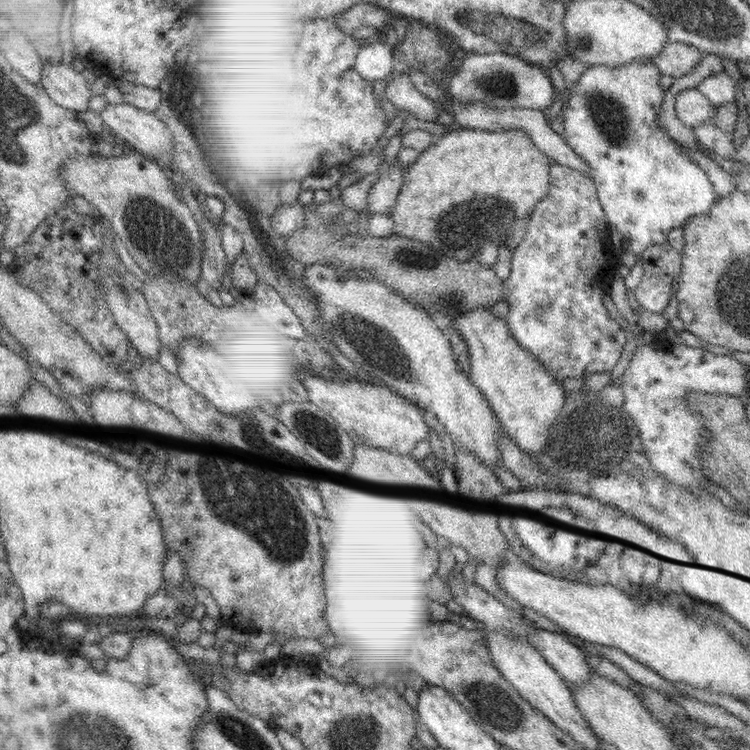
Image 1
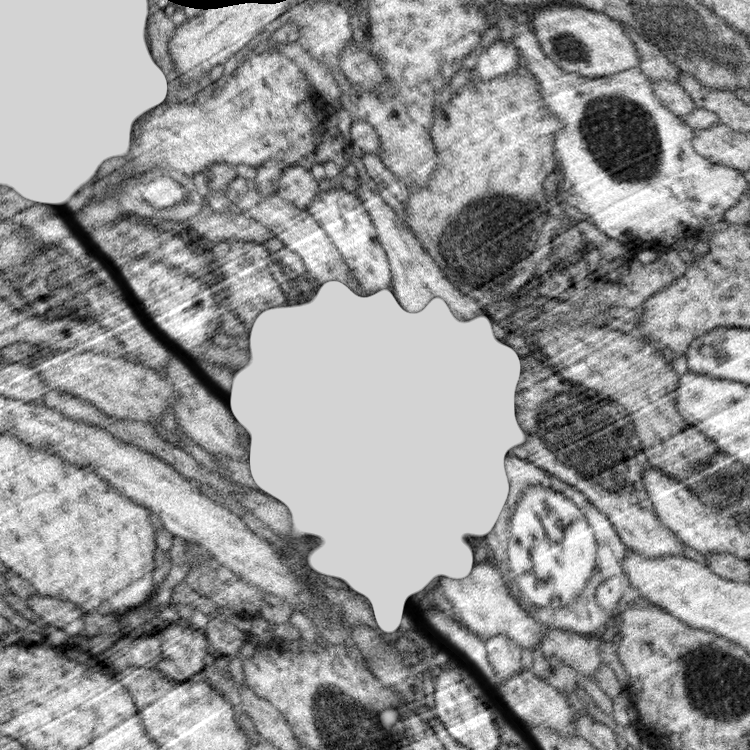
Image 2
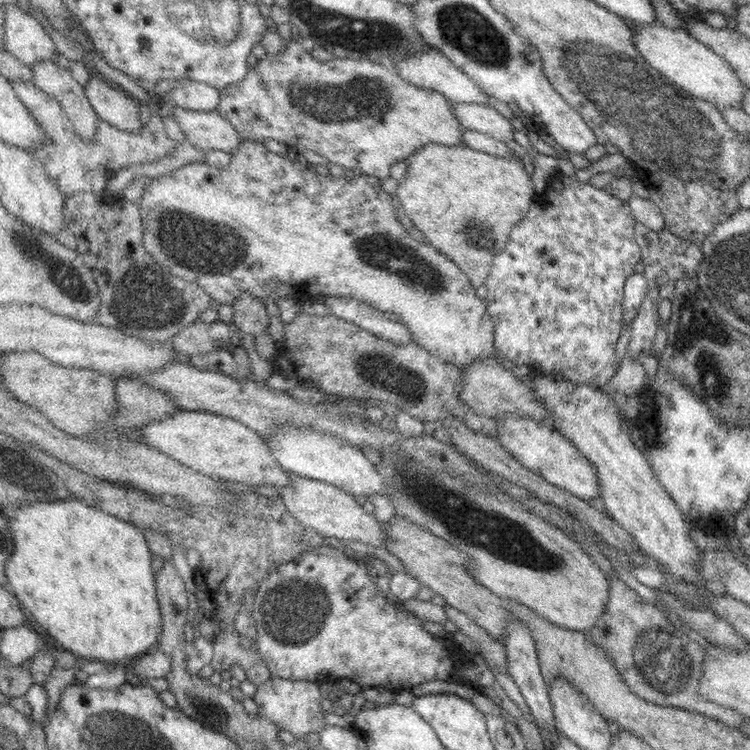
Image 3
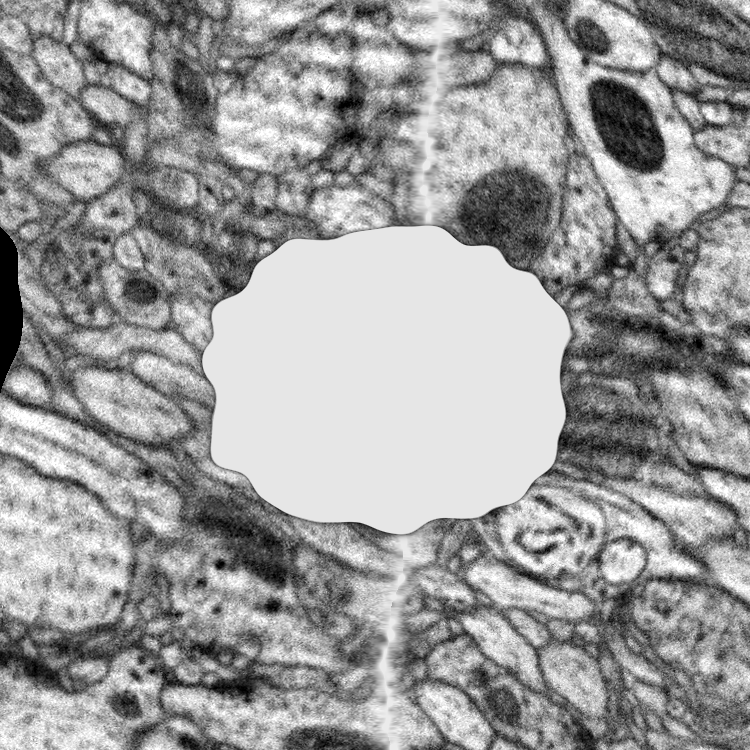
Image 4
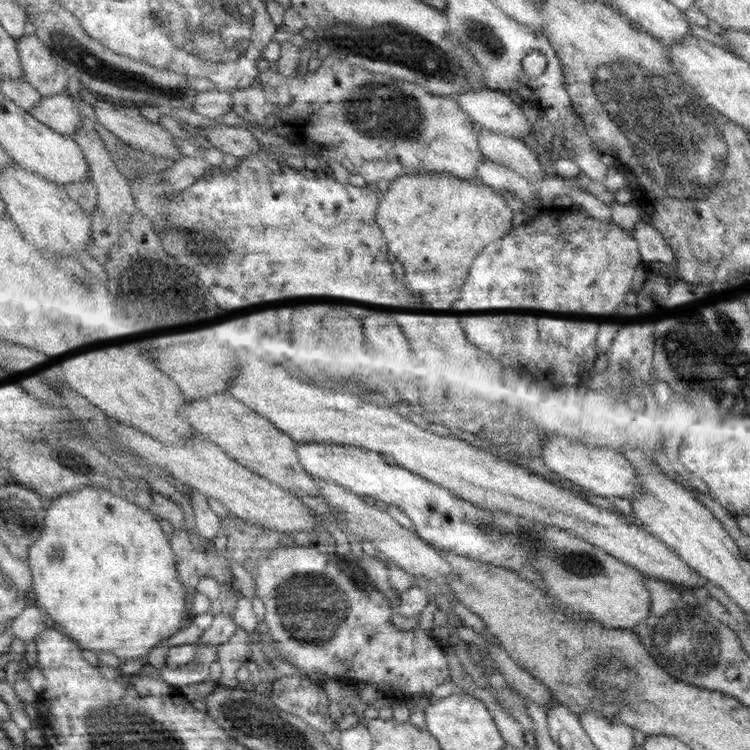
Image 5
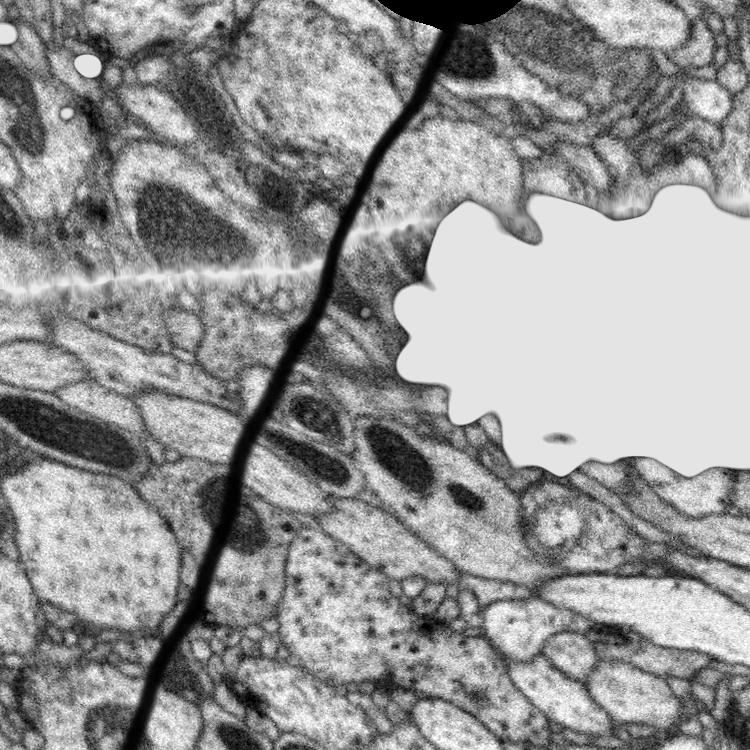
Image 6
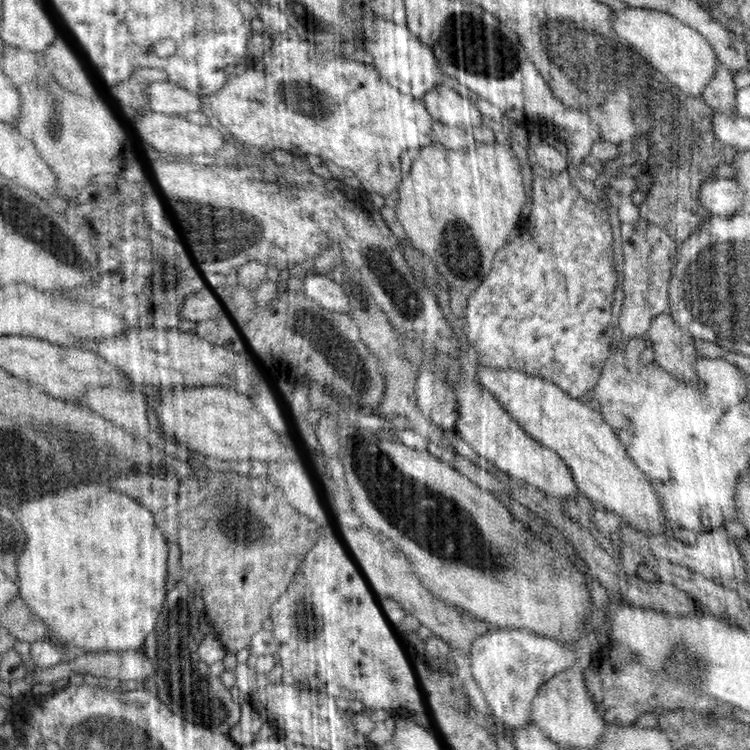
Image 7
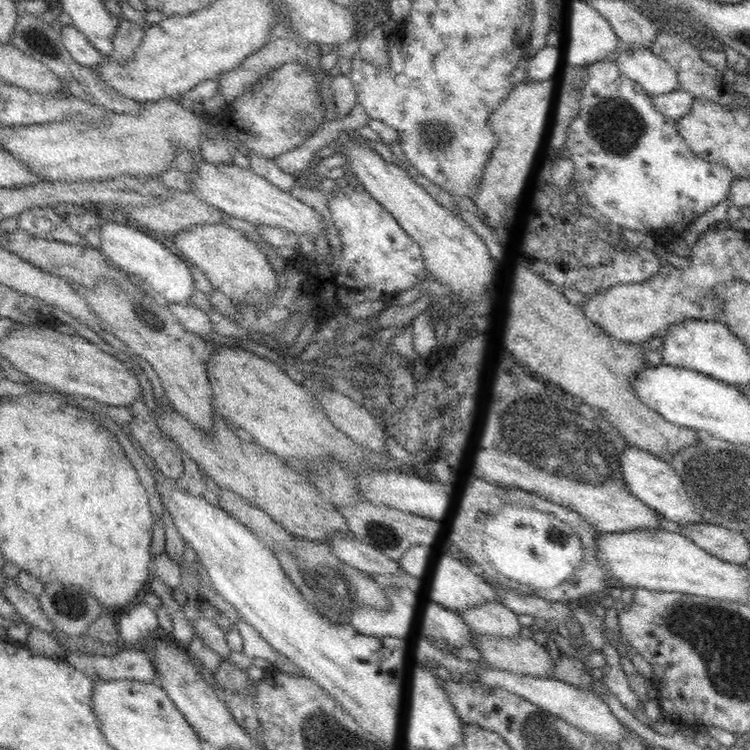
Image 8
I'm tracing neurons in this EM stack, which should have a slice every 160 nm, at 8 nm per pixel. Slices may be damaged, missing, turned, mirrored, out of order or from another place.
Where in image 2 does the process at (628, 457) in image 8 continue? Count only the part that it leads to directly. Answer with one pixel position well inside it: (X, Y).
(702, 528)

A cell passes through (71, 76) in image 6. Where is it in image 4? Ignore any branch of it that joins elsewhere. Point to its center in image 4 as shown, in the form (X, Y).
(67, 72)

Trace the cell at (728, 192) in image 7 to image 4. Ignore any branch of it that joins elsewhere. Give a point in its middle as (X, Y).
(640, 146)

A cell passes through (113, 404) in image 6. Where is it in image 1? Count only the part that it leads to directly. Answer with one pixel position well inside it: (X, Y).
(40, 404)

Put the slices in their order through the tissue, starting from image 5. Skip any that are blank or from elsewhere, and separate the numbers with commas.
5, 3, 7, 6, 1, 4, 2, 8

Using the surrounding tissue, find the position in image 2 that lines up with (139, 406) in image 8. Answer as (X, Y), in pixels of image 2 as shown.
(135, 412)

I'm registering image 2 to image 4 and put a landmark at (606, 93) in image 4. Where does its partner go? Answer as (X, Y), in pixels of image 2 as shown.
(596, 106)

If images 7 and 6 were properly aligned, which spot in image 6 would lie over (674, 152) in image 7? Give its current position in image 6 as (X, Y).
(669, 132)

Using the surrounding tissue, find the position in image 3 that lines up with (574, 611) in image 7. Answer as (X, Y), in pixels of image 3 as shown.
(571, 594)

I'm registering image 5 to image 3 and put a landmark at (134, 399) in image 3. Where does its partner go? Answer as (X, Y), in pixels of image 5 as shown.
(155, 373)

